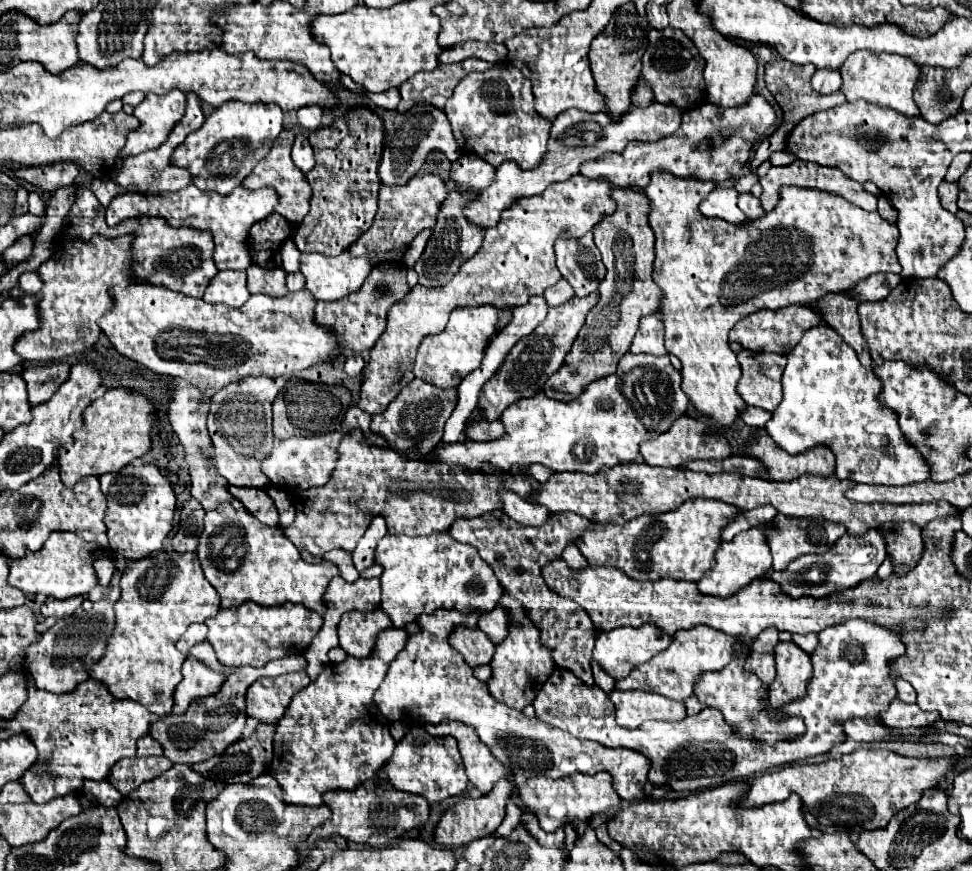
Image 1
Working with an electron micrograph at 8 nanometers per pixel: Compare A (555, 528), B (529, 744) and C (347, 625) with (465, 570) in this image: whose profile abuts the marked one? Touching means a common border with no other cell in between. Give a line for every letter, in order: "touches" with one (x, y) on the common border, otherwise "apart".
A: touches (480, 556)
B: touches (449, 609)
C: touches (387, 615)

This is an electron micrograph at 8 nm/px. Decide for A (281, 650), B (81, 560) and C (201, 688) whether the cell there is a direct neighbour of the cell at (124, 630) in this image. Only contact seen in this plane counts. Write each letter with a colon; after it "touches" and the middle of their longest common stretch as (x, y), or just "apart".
A: touches (213, 616)
B: apart
C: touches (177, 684)

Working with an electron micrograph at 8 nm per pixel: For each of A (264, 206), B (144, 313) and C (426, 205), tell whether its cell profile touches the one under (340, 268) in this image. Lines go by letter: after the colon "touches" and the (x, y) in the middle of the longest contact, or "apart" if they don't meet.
A: apart
B: touches (311, 293)
C: touches (361, 255)

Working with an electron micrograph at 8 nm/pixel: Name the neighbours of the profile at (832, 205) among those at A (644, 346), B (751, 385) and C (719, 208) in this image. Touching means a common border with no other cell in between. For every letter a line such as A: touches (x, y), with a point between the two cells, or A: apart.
A: touches (663, 338)
B: touches (738, 381)
C: touches (716, 217)

